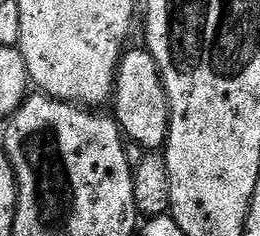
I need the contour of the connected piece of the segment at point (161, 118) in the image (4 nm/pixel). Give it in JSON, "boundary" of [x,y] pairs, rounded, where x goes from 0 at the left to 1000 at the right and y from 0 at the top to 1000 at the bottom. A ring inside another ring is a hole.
{"boundary":[[[554,199],[508,203],[469,233],[465,267],[450,275],[427,475],[477,589],[500,614],[531,610],[535,623],[558,627],[542,636],[588,653],[631,631],[635,593],[650,576],[650,436],[635,411],[619,318],[604,309],[596,246]]]}

